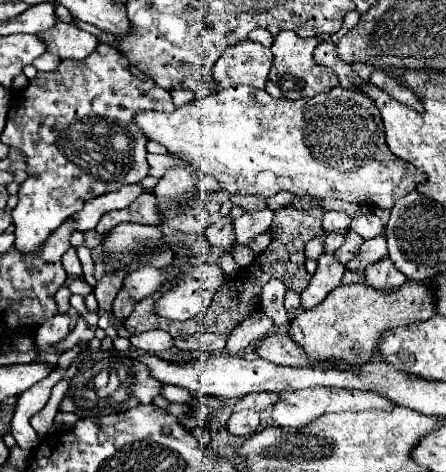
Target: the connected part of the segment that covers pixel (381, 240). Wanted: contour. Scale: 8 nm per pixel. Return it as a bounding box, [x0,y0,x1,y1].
[349,237,387,273]

